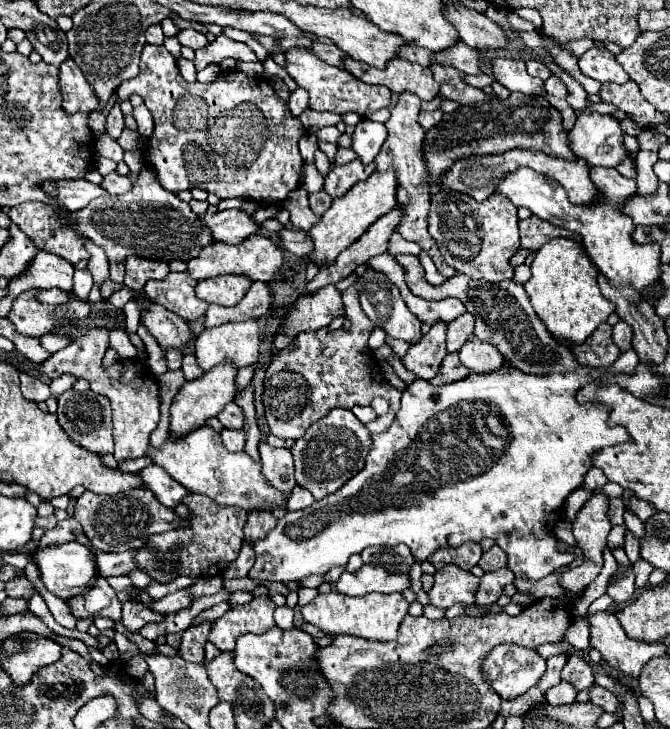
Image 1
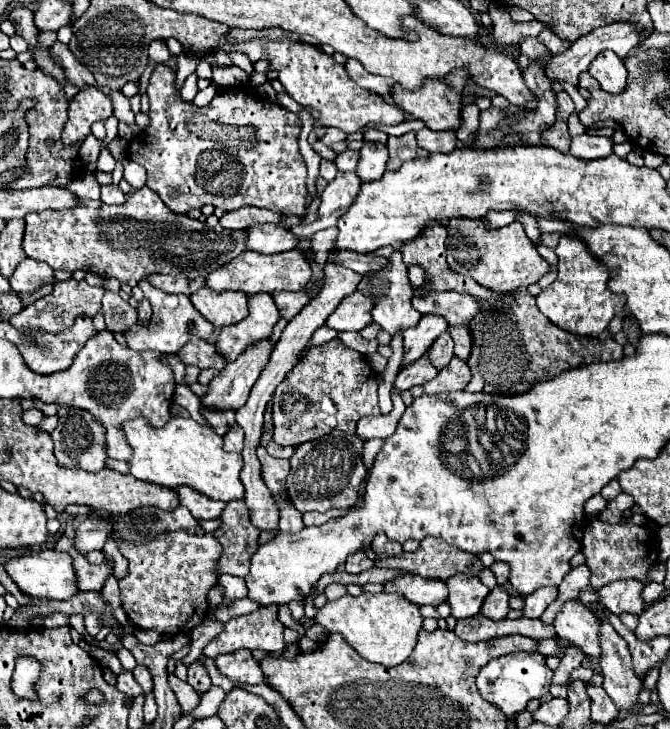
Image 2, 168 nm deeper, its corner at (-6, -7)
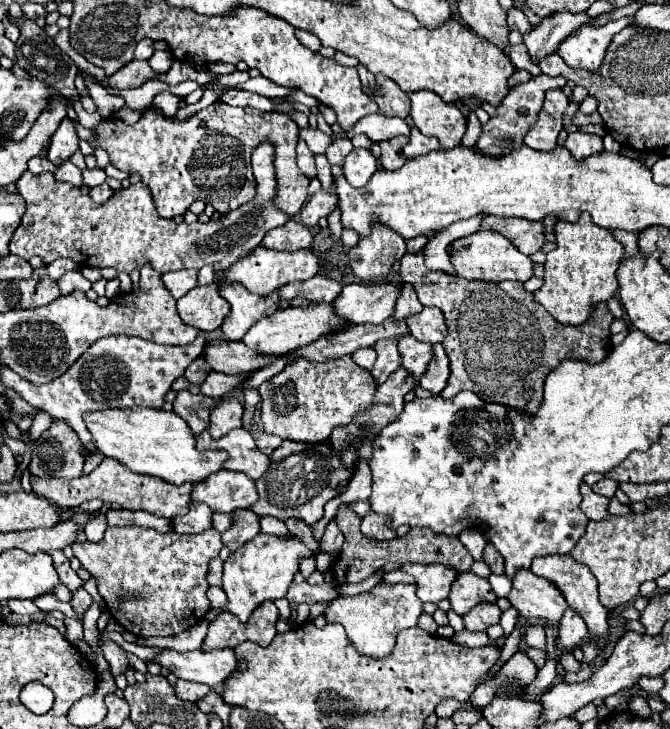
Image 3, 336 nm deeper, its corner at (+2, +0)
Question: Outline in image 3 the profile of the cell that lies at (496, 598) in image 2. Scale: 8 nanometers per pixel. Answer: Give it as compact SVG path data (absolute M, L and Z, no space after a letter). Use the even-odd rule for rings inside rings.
M481 603L463 615L465 629L469 631L485 631L489 625L499 623L499 617L501 609L497 607L497 603Z

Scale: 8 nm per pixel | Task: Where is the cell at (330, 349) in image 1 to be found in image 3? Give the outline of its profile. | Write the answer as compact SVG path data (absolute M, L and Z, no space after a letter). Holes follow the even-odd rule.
M351 355L315 363L297 357L281 373L261 383L261 423L265 433L289 441L321 443L339 425L349 425L355 415L365 413L373 405L377 383L373 375L359 367Z

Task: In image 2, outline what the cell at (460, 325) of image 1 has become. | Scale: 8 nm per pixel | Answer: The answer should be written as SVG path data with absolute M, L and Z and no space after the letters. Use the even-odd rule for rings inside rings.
M443 332L431 346L427 352L427 358L433 366L437 366L437 370L443 370L449 360L453 358L453 340L449 336L449 332Z

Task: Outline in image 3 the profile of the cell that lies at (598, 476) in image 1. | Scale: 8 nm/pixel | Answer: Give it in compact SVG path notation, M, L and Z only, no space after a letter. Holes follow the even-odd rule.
M603 477L603 479L601 479L601 481L597 481L591 489L593 489L595 493L605 495L605 497L613 497L613 495L615 495L615 491L617 491L617 481Z

